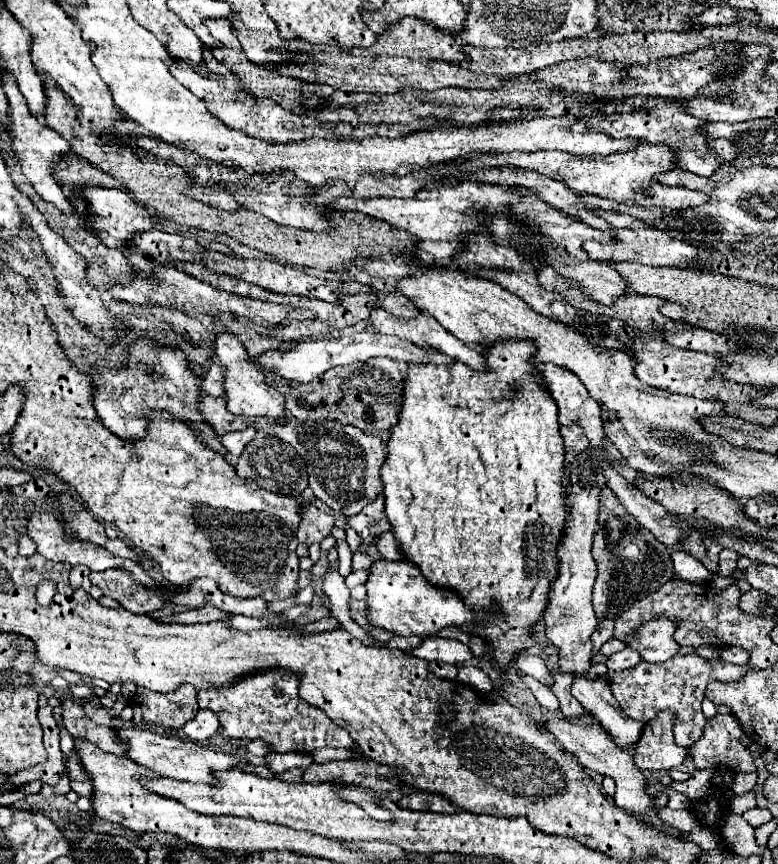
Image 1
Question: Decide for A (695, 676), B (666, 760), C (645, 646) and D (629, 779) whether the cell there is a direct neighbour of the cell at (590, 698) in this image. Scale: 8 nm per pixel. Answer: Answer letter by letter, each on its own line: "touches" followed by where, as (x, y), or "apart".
A: touches (620, 707)
B: touches (641, 736)
C: apart
D: touches (607, 732)

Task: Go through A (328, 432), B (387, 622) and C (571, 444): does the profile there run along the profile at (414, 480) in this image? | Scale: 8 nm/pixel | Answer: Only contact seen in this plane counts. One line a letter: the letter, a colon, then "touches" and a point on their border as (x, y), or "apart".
A: touches (383, 462)
B: touches (446, 588)
C: touches (563, 445)

